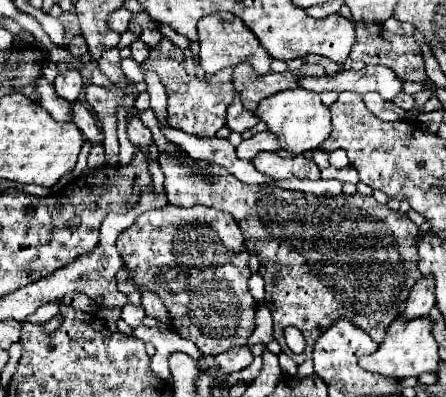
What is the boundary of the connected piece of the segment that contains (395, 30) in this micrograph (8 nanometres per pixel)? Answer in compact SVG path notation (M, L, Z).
M388 18L388 22L384 22L384 28L386 28L388 32L392 32L392 34L408 34L408 36L412 36L414 30L416 30L416 28L412 28L410 24L398 22L398 20L394 20L394 18Z

